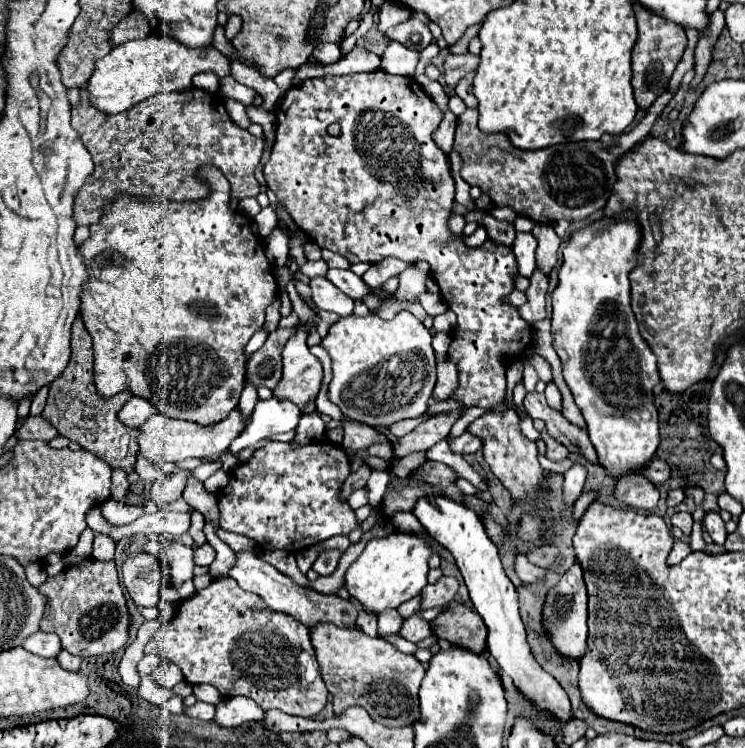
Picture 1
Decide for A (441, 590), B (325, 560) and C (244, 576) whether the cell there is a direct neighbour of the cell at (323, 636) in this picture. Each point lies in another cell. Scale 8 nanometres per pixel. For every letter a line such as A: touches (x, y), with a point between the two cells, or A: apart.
A: apart
B: apart
C: touches (335, 626)

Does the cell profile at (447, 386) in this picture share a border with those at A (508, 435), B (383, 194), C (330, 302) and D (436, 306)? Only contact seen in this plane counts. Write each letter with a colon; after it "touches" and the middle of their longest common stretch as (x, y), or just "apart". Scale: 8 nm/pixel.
A: apart
B: touches (457, 375)
C: apart
D: apart

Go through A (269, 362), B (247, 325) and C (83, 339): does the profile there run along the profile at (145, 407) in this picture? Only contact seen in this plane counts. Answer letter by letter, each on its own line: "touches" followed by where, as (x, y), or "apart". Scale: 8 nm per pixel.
A: apart
B: touches (148, 400)
C: touches (123, 422)

